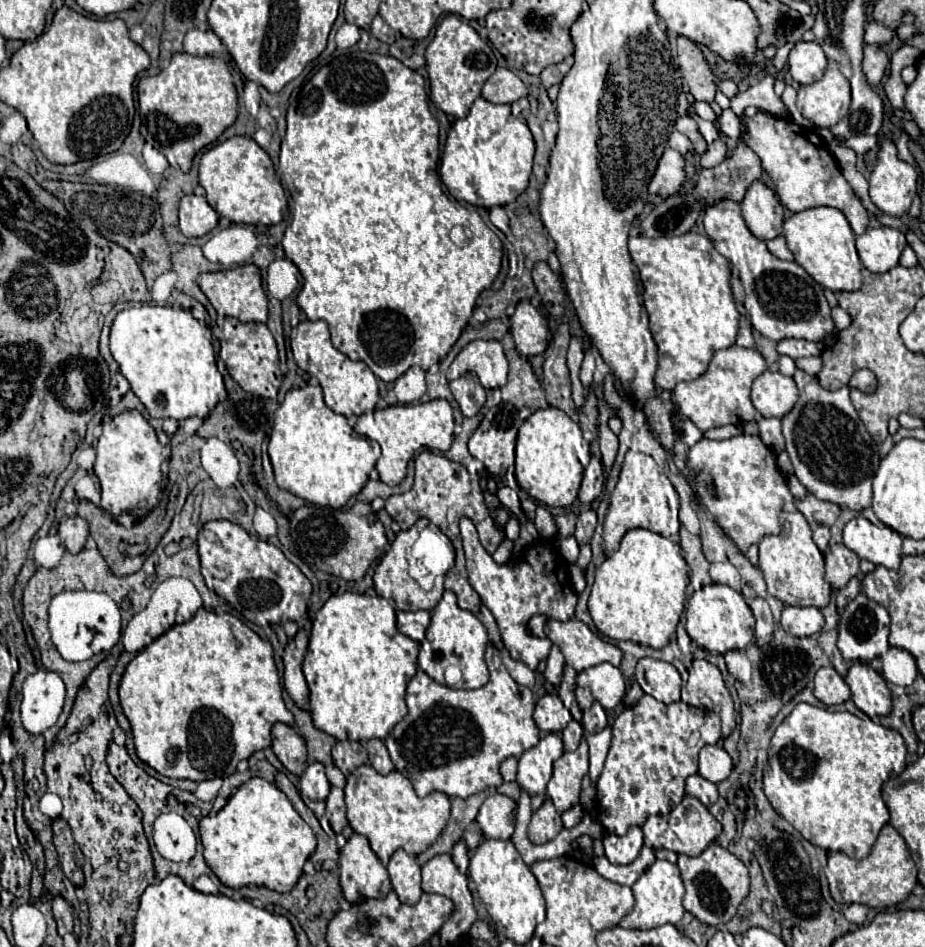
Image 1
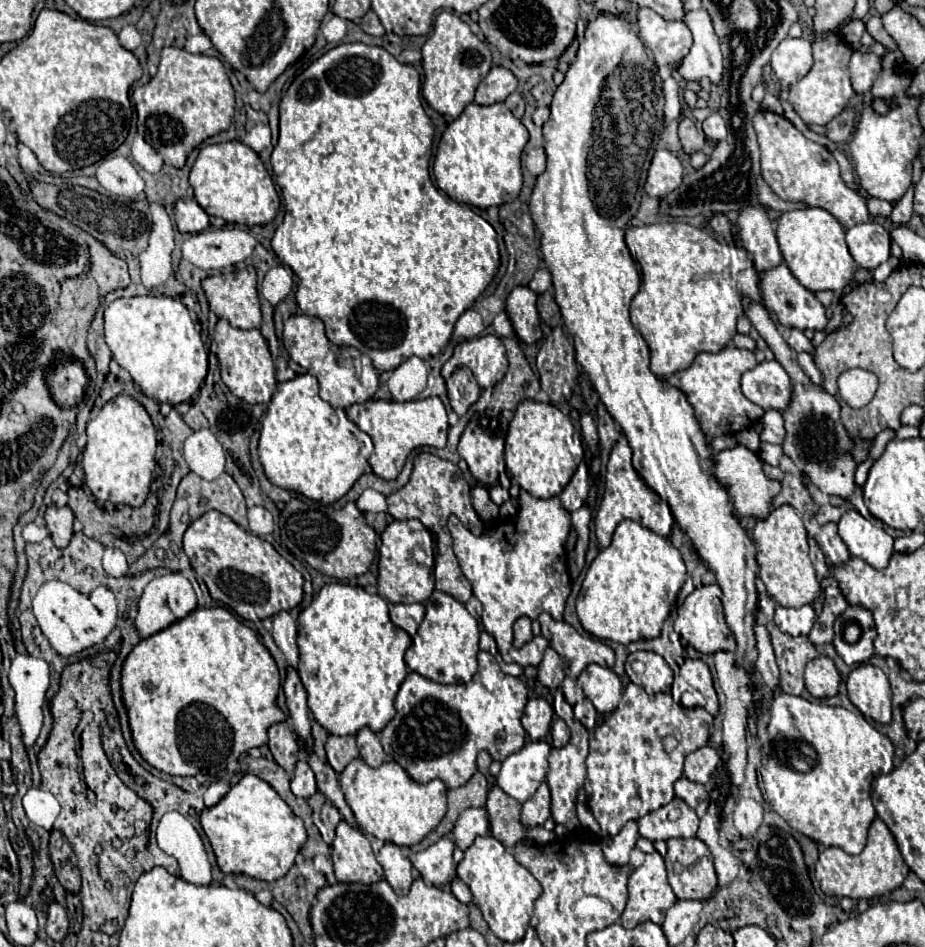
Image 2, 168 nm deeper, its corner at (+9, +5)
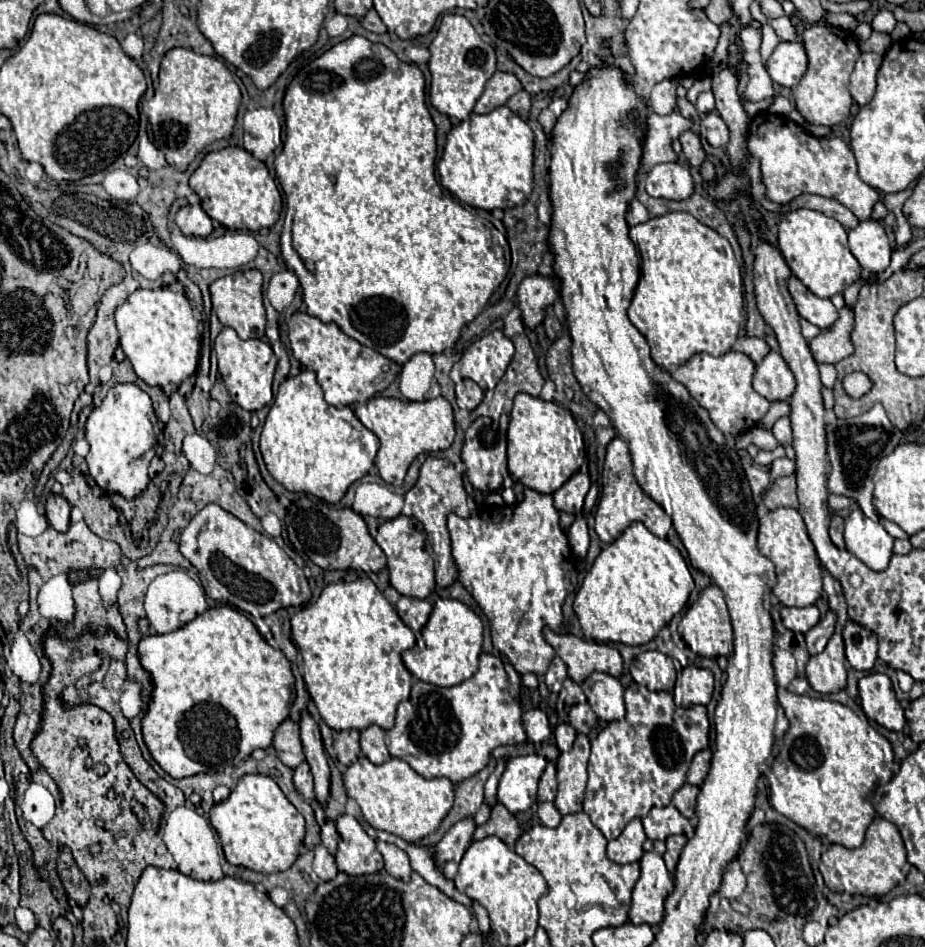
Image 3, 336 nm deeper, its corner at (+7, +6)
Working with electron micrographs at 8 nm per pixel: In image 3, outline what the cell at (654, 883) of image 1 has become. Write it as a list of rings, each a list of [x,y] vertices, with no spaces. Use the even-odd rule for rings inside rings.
[[[644,852],[640,858],[640,878],[632,890],[630,922],[656,926],[664,918],[664,900],[674,890],[674,882],[660,854]]]

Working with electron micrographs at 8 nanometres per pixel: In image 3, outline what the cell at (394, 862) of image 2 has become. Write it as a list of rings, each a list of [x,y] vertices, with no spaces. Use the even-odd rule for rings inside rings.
[[[378,842],[378,852],[384,856],[384,864],[386,864],[386,872],[402,882],[410,882],[410,874],[412,874],[412,866],[408,860],[408,854],[404,850],[400,850],[394,844],[388,842]]]

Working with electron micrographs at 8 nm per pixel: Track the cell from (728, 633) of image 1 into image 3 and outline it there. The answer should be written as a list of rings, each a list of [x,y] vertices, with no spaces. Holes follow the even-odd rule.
[[[708,586],[702,590],[700,598],[690,606],[690,610],[684,614],[682,622],[678,624],[678,632],[688,644],[688,648],[706,658],[718,658],[718,656],[730,656],[732,654],[732,624],[728,616],[728,608],[724,602],[724,594],[718,586]]]

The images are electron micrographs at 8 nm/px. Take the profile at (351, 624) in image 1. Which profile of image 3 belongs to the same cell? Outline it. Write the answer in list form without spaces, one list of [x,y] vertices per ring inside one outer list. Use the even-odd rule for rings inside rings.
[[[370,578],[328,584],[314,604],[292,616],[290,626],[296,648],[304,660],[306,688],[322,720],[332,730],[366,730],[370,724],[378,724],[380,728],[390,730],[394,726],[398,704],[410,696],[412,674],[402,662],[402,652],[412,648],[416,638],[412,630],[400,620],[394,606],[376,588],[376,584]]]

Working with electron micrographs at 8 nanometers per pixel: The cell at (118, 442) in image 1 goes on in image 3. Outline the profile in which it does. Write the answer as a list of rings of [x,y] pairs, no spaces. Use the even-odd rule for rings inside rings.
[[[116,384],[114,388],[110,388],[110,392],[104,396],[102,404],[96,406],[88,420],[86,420],[86,440],[90,442],[90,452],[86,456],[86,464],[90,470],[90,476],[96,480],[96,484],[106,490],[106,492],[116,492],[122,494],[124,498],[134,498],[138,496],[150,482],[148,476],[148,466],[150,460],[154,458],[154,444],[156,444],[156,436],[154,436],[154,408],[152,408],[152,400],[150,396],[138,388],[136,384]]]

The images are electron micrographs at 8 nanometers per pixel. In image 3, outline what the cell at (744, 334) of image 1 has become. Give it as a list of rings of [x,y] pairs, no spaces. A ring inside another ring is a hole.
[[[738,338],[732,346],[736,352],[742,352],[746,354],[754,364],[760,364],[764,360],[764,356],[770,352],[770,346],[766,344],[764,338]]]

